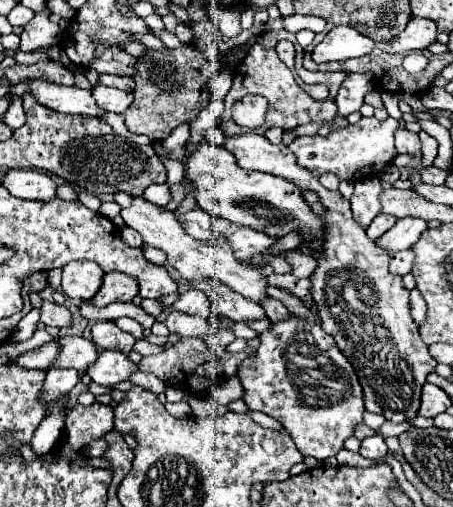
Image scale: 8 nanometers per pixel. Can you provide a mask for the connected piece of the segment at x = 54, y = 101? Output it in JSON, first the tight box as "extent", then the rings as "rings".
{"extent":[26,79,102,117],"rings":[[[26,79],[26,85],[28,93],[32,93],[38,103],[52,111],[84,117],[98,117],[102,113],[102,109],[94,103],[94,97],[86,89],[46,83],[44,79]]]}

